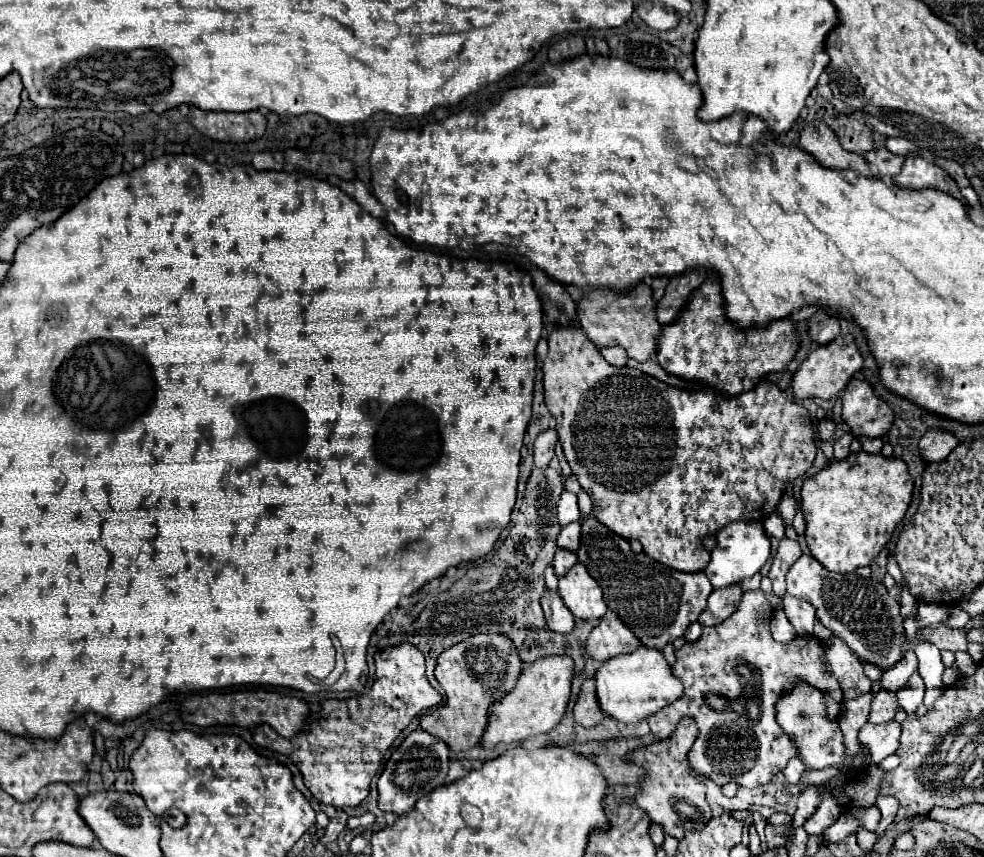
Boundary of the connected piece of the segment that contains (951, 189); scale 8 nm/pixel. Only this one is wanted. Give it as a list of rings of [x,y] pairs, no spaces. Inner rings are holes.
[[[906,155],[904,167],[902,167],[900,175],[894,177],[894,183],[898,187],[910,189],[910,191],[936,189],[936,191],[952,195],[958,201],[962,201],[964,205],[968,205],[966,199],[960,195],[960,189],[958,189],[956,181],[950,179],[950,175],[946,175],[944,169],[938,169],[934,163],[928,163],[920,155]]]

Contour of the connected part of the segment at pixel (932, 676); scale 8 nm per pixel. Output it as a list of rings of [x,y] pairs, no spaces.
[[[920,643],[916,645],[916,655],[918,655],[918,671],[922,675],[925,683],[925,696],[923,704],[930,708],[934,702],[944,693],[944,683],[942,683],[942,673],[946,671],[940,651],[936,645],[930,643]]]

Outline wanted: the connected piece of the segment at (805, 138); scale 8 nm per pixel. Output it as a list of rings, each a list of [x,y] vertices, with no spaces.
[[[810,123],[804,125],[800,131],[800,147],[810,153],[822,167],[826,169],[852,169],[860,175],[874,175],[870,165],[862,155],[846,153],[840,145],[834,133],[824,123]]]

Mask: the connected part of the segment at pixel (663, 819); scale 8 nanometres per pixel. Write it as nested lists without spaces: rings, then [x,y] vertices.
[[[684,717],[672,737],[630,753],[632,761],[646,765],[644,781],[636,793],[638,807],[642,807],[650,815],[652,823],[662,825],[664,833],[676,839],[684,839],[688,831],[702,831],[712,817],[712,811],[706,803],[706,787],[694,777],[694,771],[686,761],[686,753],[690,751],[696,735],[698,727],[690,721],[690,717]]]

